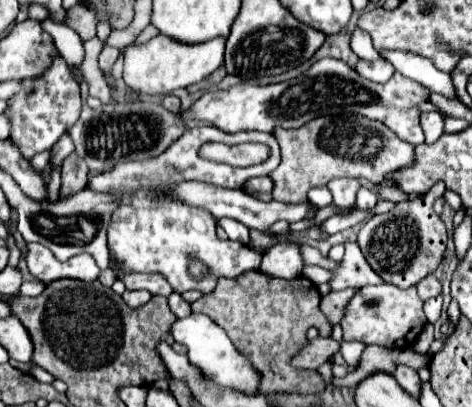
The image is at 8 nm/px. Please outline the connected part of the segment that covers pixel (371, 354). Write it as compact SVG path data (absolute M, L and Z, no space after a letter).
M368 346L362 354L362 360L358 364L358 372L348 372L346 378L338 380L334 378L336 386L356 386L360 380L364 380L372 372L394 372L396 364L406 364L412 368L422 368L428 364L428 354L416 354L414 350L386 350L380 346Z

